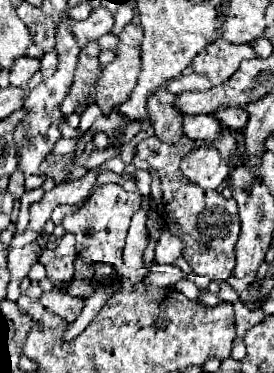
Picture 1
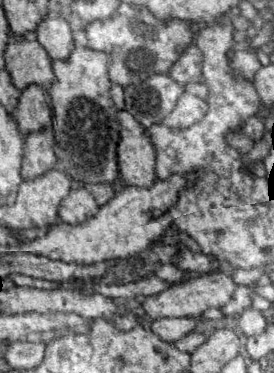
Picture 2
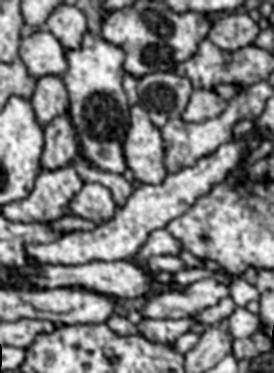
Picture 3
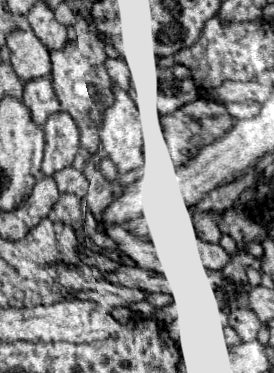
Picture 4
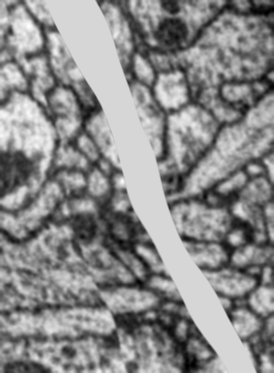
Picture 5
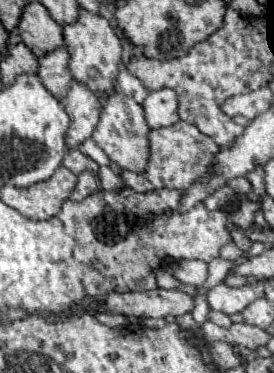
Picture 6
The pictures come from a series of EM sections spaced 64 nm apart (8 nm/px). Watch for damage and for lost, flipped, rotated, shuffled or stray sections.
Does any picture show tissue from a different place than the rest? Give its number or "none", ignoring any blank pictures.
1

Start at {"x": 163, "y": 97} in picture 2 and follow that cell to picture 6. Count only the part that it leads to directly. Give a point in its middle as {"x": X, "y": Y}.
{"x": 160, "y": 108}

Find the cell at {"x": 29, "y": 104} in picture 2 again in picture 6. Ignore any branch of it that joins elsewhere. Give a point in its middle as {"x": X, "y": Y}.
{"x": 54, "y": 69}

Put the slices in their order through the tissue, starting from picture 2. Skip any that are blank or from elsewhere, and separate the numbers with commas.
2, 3, 4, 5, 6

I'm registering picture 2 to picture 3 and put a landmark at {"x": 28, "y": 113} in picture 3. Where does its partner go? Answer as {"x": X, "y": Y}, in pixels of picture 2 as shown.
{"x": 14, "y": 117}

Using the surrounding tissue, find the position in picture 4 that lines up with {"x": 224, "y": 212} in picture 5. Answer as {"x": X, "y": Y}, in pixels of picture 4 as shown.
{"x": 225, "y": 213}

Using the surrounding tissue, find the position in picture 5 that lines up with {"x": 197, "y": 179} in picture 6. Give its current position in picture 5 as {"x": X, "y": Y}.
{"x": 207, "y": 164}

